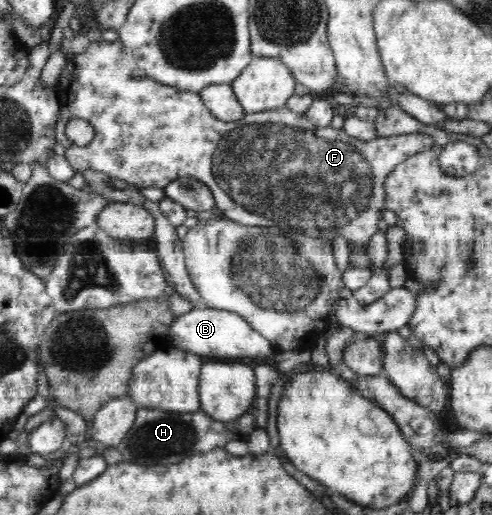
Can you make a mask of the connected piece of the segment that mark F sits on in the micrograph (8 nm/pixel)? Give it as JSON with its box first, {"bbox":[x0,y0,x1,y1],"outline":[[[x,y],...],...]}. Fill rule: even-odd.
{"bbox":[55,40,433,254],"outline":[[[119,40],[114,42],[97,41],[91,43],[83,53],[73,55],[67,61],[58,78],[55,91],[60,100],[60,116],[55,125],[56,140],[64,146],[64,158],[75,169],[75,173],[85,174],[89,170],[97,173],[101,172],[109,177],[124,180],[130,187],[135,187],[136,189],[149,187],[165,189],[171,182],[179,178],[192,177],[203,182],[211,190],[215,198],[216,207],[224,213],[223,216],[238,224],[243,224],[244,226],[277,226],[281,230],[291,228],[291,230],[297,230],[297,232],[301,232],[305,236],[313,236],[319,240],[331,242],[334,237],[342,236],[349,242],[348,250],[350,252],[362,252],[363,254],[367,253],[370,239],[379,231],[379,220],[382,219],[386,208],[387,196],[384,187],[389,174],[394,172],[394,169],[402,162],[416,156],[419,152],[429,150],[433,146],[431,136],[420,134],[383,138],[375,137],[373,140],[364,141],[348,135],[342,128],[337,130],[337,128],[331,126],[325,128],[315,127],[304,113],[293,112],[286,104],[271,110],[244,114],[243,117],[234,121],[221,120],[211,114],[211,111],[205,106],[198,93],[181,91],[177,87],[161,84],[143,74],[142,70],[137,66],[133,55],[127,48],[124,48],[124,45]],[[73,118],[82,118],[94,128],[95,136],[91,139],[91,142],[83,146],[77,146],[67,138],[66,126],[69,124],[69,120],[73,120]]]}

